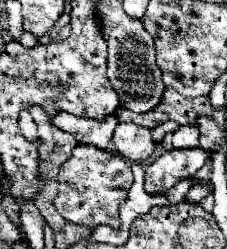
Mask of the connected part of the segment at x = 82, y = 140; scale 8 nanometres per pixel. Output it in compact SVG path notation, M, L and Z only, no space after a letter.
M57 113L57 117L51 123L55 127L71 133L75 137L77 145L95 145L95 147L107 151L115 125L119 121L111 121L111 117L107 117L103 121L83 121L77 117L71 119L69 113Z

